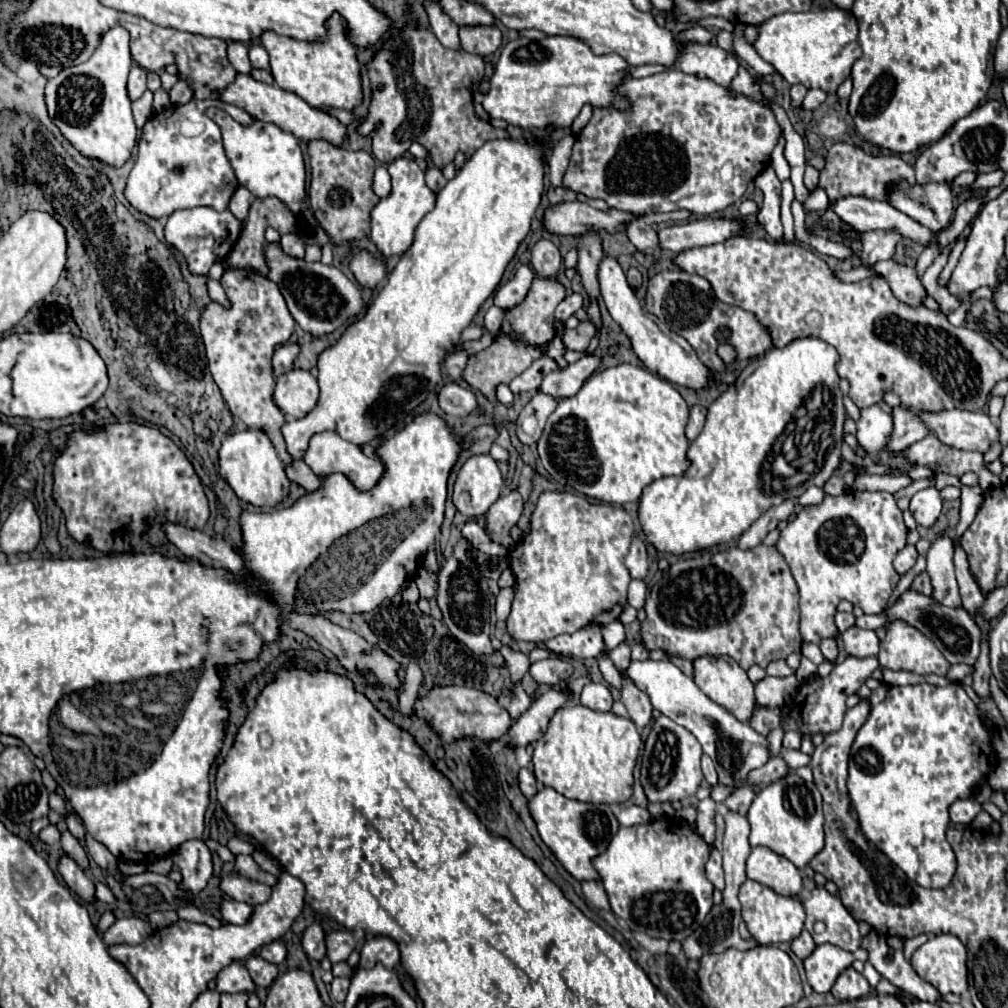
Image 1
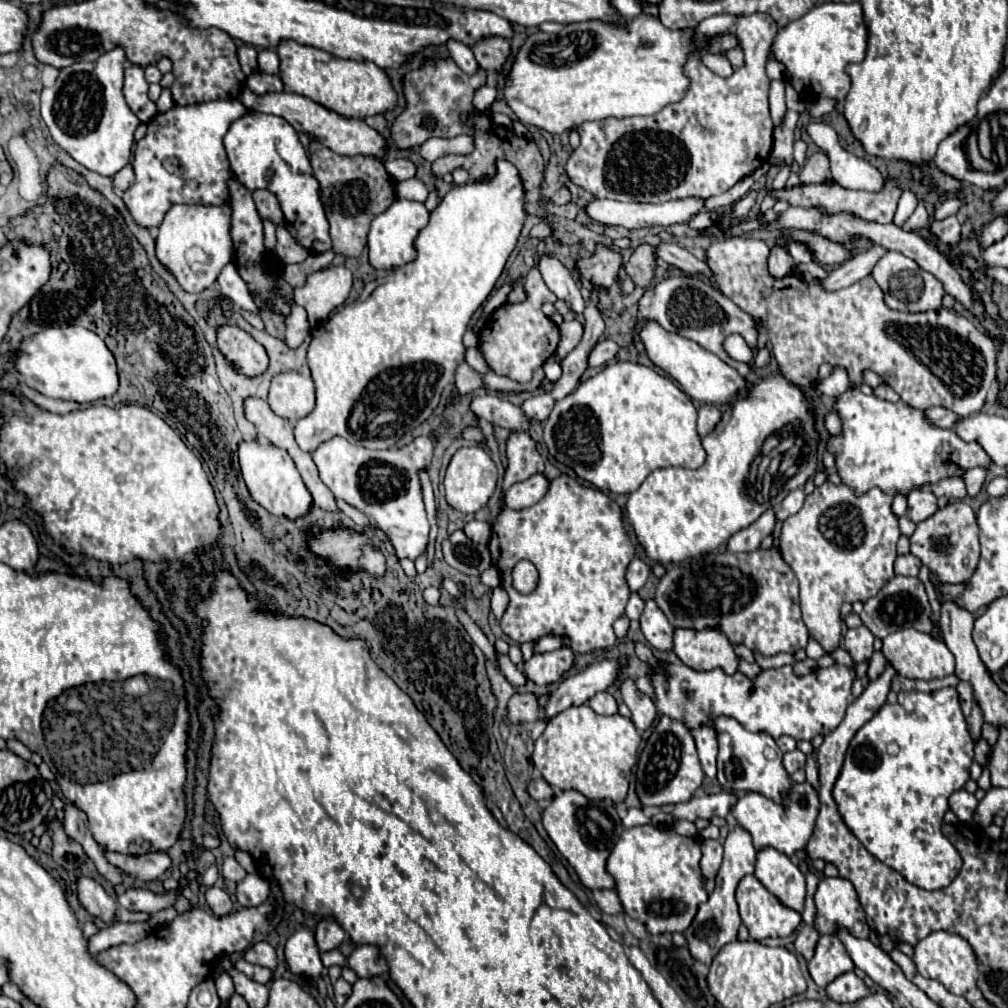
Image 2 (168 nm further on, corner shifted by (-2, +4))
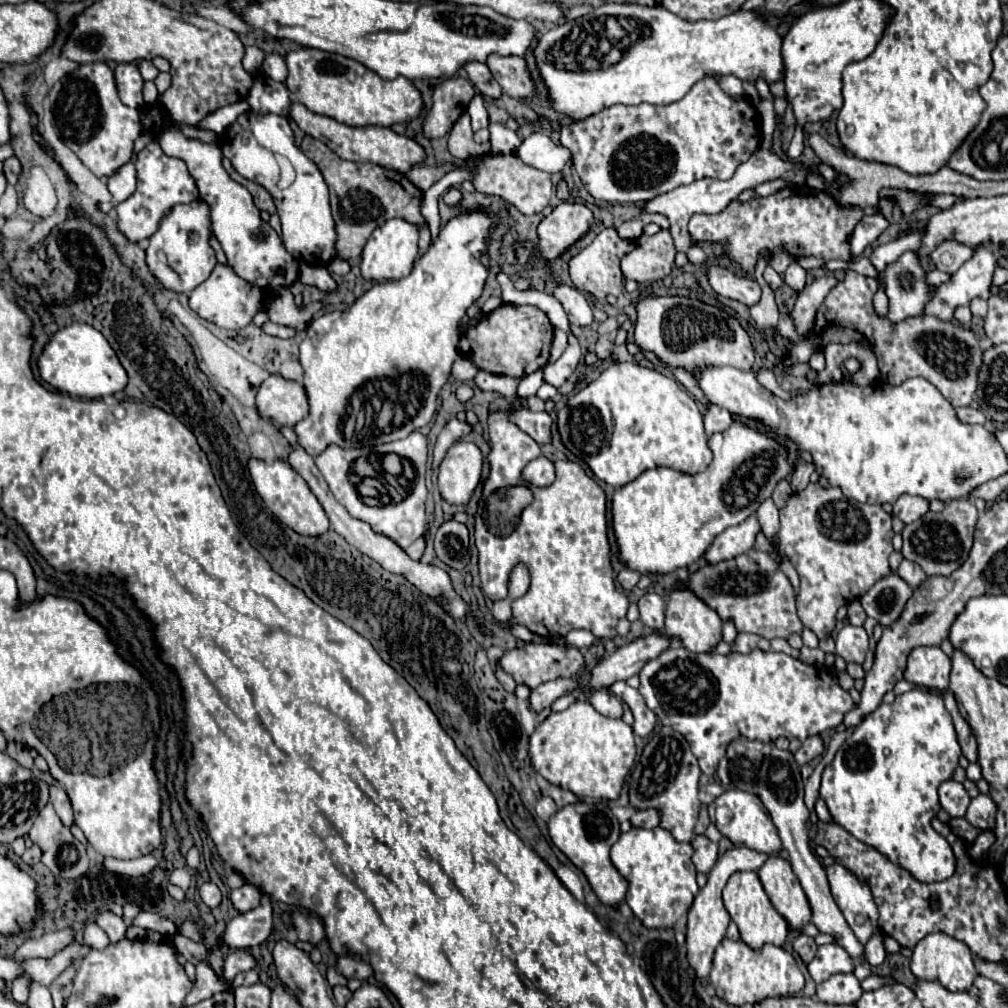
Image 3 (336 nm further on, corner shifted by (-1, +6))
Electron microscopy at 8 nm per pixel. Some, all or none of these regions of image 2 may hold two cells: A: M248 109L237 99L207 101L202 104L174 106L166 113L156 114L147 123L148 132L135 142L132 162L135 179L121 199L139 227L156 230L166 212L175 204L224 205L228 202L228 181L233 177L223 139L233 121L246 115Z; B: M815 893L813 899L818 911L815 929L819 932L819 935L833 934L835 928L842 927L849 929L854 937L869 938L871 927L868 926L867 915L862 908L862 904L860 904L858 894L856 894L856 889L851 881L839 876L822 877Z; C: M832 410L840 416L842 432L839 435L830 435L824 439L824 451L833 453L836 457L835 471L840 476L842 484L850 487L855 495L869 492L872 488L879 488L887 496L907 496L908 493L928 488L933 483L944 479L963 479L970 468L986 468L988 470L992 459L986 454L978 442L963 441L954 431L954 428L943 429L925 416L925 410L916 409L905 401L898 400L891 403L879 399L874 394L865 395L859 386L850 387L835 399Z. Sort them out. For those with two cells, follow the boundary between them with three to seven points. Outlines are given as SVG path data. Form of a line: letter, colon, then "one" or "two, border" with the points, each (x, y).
A: one
B: one
C: one

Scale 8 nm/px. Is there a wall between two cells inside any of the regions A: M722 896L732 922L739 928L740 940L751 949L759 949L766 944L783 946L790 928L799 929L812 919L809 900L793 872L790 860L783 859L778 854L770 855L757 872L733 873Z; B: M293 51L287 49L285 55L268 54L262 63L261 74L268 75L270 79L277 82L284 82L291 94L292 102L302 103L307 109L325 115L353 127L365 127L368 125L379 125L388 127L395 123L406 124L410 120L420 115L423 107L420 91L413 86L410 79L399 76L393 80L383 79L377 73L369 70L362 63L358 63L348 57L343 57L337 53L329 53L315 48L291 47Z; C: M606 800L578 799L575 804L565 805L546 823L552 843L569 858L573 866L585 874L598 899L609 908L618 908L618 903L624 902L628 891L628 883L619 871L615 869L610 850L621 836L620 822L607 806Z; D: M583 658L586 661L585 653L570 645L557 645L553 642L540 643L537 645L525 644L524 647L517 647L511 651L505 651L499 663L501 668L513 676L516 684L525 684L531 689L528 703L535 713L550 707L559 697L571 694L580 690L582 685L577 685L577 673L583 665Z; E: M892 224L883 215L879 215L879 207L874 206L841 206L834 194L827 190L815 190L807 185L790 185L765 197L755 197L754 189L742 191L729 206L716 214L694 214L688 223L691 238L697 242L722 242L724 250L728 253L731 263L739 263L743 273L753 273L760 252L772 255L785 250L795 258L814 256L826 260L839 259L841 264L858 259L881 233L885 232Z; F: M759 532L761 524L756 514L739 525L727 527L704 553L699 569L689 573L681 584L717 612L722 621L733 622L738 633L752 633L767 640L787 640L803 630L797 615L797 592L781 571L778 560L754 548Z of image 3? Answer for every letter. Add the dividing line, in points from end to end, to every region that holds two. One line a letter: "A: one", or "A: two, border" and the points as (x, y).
A: two, border (756, 872), (762, 884), (762, 889), (768, 896), (770, 903), (790, 927)
B: two, border (283, 55), (287, 69), (285, 81)
C: one
D: two, border (576, 678), (559, 677), (542, 682), (531, 689)
E: two, border (878, 214), (865, 216), (854, 227), (850, 238), (850, 252), (853, 259)
F: two, border (753, 548), (751, 547), (736, 556), (724, 558), (716, 562), (709, 563), (703, 560)

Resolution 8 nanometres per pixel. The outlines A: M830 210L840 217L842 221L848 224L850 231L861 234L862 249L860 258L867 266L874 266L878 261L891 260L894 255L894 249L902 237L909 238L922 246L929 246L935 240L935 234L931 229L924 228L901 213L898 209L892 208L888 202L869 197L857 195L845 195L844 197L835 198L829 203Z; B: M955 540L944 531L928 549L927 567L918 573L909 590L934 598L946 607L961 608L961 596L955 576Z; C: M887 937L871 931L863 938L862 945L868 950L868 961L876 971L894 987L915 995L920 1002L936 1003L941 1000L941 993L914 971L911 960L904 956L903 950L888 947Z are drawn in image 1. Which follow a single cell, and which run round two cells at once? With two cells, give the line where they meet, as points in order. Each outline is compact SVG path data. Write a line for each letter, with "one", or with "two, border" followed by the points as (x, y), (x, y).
A: two, border (861, 234), (868, 229), (890, 228), (893, 226), (902, 236)
B: two, border (925, 570), (929, 576), (933, 597)
C: one

